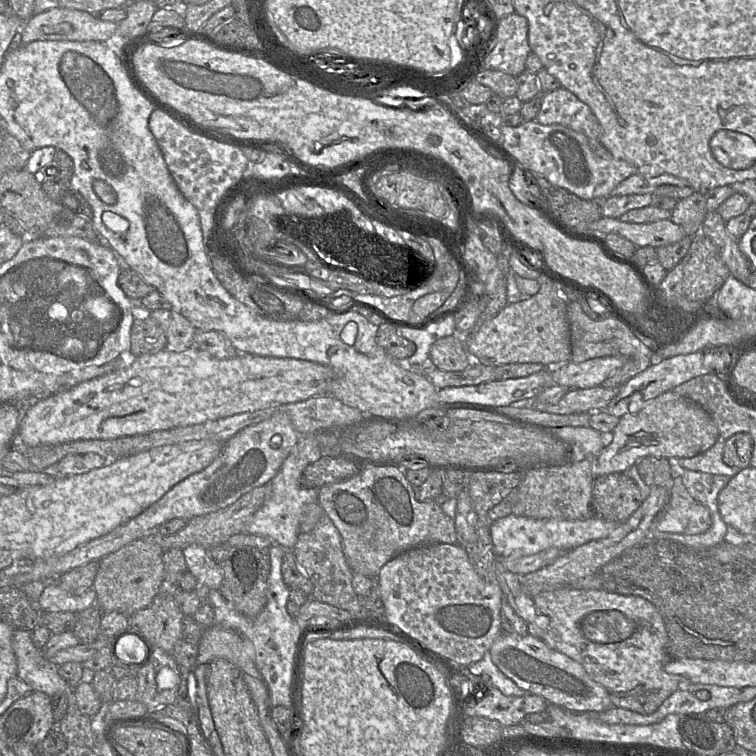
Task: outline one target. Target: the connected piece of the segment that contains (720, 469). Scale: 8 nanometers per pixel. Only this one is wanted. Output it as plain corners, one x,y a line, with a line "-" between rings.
718,439
710,449
697,456
677,459
674,462
674,468
678,471
690,470
733,478
741,469
730,467
724,463
724,443
724,439

